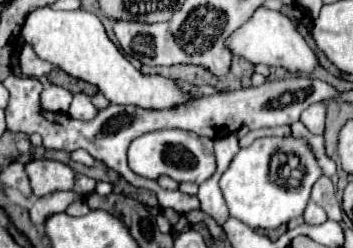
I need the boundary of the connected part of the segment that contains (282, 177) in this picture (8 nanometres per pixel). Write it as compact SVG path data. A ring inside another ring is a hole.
M263 137L263 139L253 141L249 147L239 149L239 153L233 157L231 165L227 167L227 171L221 175L219 187L223 191L223 197L227 201L231 217L241 219L243 223L247 223L253 229L259 229L259 227L261 229L277 229L279 225L303 215L307 201L309 201L311 187L319 179L319 175L321 175L321 169L317 167L313 153L303 139ZM287 153L299 157L299 163L303 167L301 187L291 185L289 173L281 167L283 159L285 159L283 155L287 155ZM271 177L275 183L271 181ZM291 187L295 187L295 189L291 189Z

